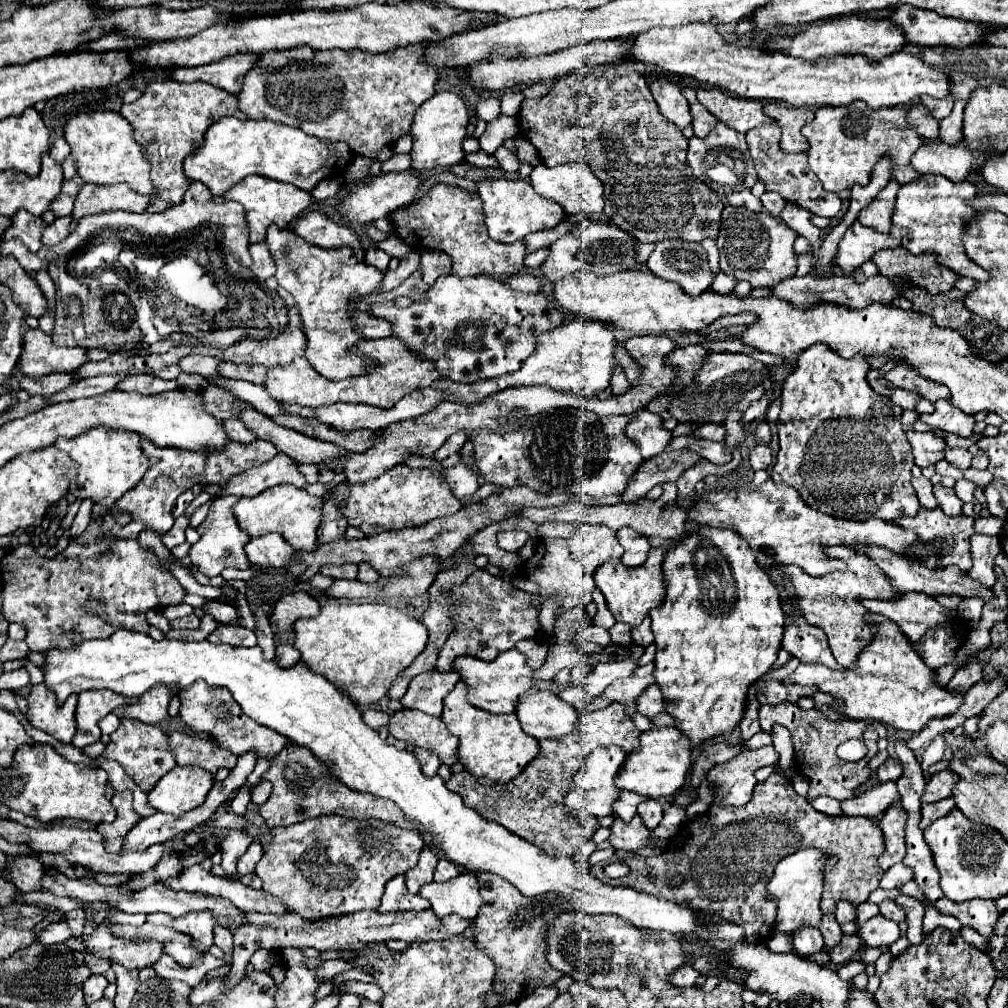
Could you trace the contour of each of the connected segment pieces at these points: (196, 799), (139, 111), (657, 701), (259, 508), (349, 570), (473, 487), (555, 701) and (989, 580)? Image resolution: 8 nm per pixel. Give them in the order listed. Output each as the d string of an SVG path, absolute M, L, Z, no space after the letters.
M175 766L157 782L147 798L155 810L181 816L205 802L211 784L211 772L195 766Z
M175 80L151 82L137 102L123 104L119 112L133 126L133 136L141 144L147 160L151 162L151 180L155 192L151 194L151 204L147 206L147 212L163 212L171 206L181 204L189 186L183 174L183 158L203 144L205 130L213 122L223 116L235 114L239 114L239 118L245 118L239 110L239 100L235 94L229 94L205 82L185 84Z
M651 684L645 692L641 692L641 696L639 696L639 700L635 700L635 704L637 704L637 710L647 718L653 718L665 710L663 694L657 684Z
M281 484L275 488L267 488L253 498L241 498L235 504L233 514L239 522L239 528L243 528L243 532L247 532L251 538L277 532L293 548L303 548L305 552L311 552L313 548L317 548L317 526L321 522L319 502L321 500L317 496L307 494L303 488L291 488L291 484Z
M341 564L341 566L323 566L323 576L329 578L357 578L357 564Z
M459 462L459 466L455 466L455 468L441 470L441 474L447 478L453 494L459 500L465 500L467 496L471 496L471 494L477 492L477 486L479 486L477 476L463 462Z
M535 690L531 696L523 696L515 706L515 714L523 732L537 740L567 736L577 720L575 708L549 690Z
M971 536L971 556L973 566L969 568L969 576L973 580L979 580L985 588L995 586L995 574L993 574L993 560L1001 552L1001 544L997 536Z

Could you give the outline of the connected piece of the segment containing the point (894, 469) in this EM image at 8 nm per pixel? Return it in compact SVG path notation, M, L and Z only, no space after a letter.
M813 344L799 354L797 368L783 384L783 408L777 420L781 450L771 468L771 480L795 488L807 506L829 516L855 522L867 518L891 522L901 516L915 516L921 504L911 486L913 454L901 424L903 410L867 384L867 370L863 356L845 360L823 344Z

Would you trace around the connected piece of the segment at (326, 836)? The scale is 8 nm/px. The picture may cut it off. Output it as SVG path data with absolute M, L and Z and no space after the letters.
M319 816L307 822L291 824L287 828L273 828L271 842L259 860L255 874L263 880L263 890L271 896L281 898L281 902L295 914L303 918L325 918L341 916L359 910L377 910L383 896L385 884L397 876L405 874L417 864L419 852L425 848L423 838L417 832L397 828L381 820L347 820L343 816Z

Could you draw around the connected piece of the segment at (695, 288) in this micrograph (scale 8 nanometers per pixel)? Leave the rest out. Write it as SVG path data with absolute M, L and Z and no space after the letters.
M663 240L655 244L647 268L663 280L677 282L689 296L703 294L713 282L707 252L697 242Z

